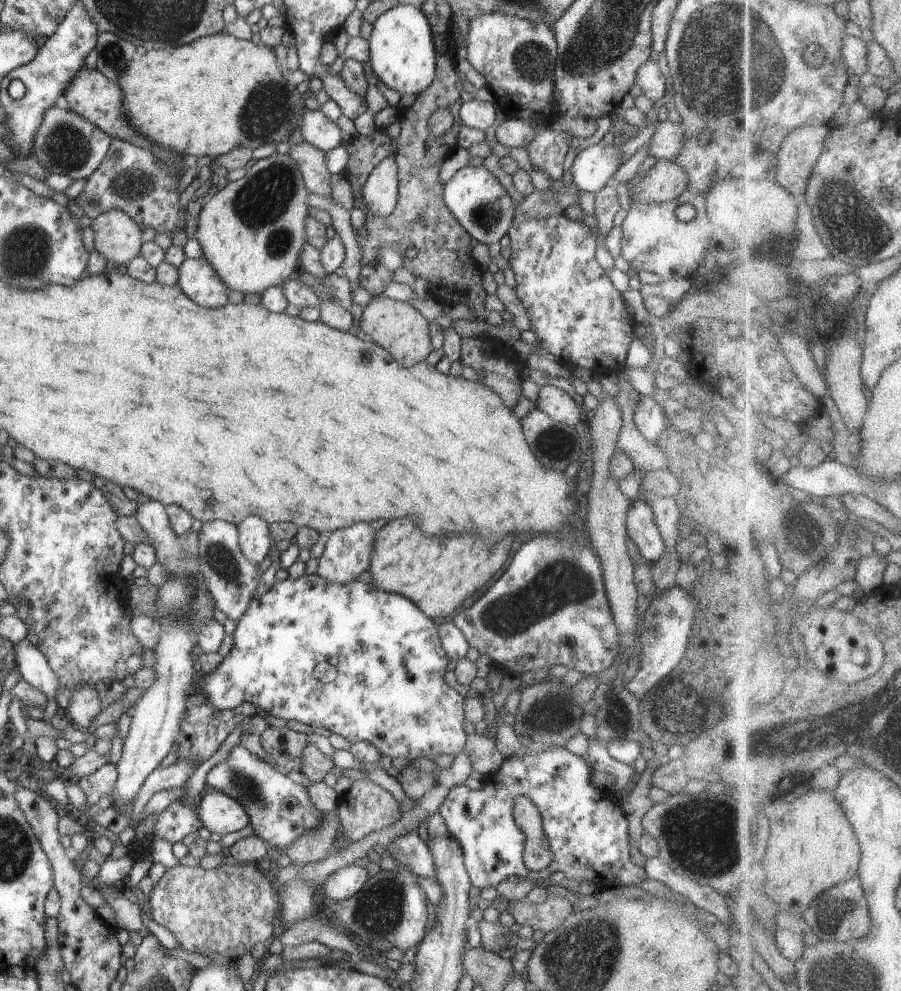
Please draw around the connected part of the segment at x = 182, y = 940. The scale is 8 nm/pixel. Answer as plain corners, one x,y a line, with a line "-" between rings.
221,863
213,869
203,869
200,866
187,867
176,865
167,869
159,882
151,890
148,902
149,917
168,928
176,937
180,948
188,952
198,954
222,954
231,962
235,962
244,954
250,954
251,950
262,942
269,944
274,938
274,922
278,920
281,910
280,892
277,884
266,878
255,864
236,865

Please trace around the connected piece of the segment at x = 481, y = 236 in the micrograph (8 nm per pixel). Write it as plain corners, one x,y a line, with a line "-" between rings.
468,164
443,185
443,199
448,210
461,227
479,243
492,245
499,242
513,225
515,202
504,185
484,165
473,167

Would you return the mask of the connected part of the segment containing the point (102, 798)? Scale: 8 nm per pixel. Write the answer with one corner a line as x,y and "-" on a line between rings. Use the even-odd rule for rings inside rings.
108,762
98,767
90,776
79,780
79,786
85,792
88,810
91,813
101,812
106,804
112,802
117,775
117,768

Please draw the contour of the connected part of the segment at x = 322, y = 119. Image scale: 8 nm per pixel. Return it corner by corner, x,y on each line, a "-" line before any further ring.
306,109
298,127
308,144
325,153
343,142
340,128
321,110

